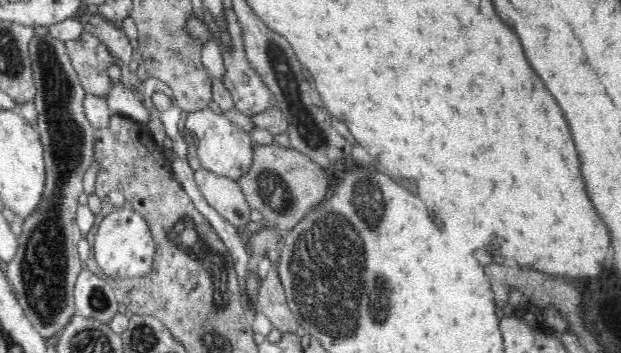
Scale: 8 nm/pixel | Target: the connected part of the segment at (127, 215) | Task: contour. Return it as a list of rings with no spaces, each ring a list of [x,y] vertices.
[[[122,207],[109,213],[100,223],[93,245],[95,262],[112,279],[132,279],[152,273],[156,243],[151,235],[149,224],[137,210]]]

